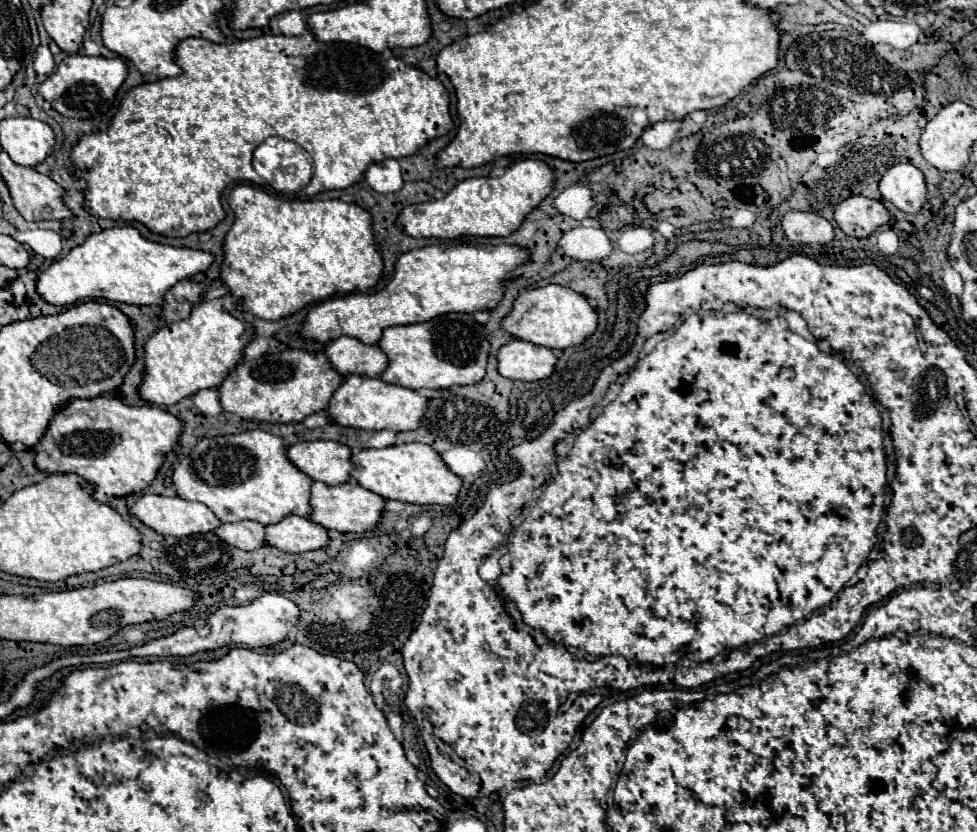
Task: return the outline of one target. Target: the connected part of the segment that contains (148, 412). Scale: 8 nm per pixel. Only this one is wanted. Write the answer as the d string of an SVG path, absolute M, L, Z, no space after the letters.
M96 396L90 400L72 400L56 412L44 438L38 442L36 466L46 472L74 472L94 486L94 498L108 502L112 498L138 494L160 470L166 454L178 444L184 422L160 406L128 406L120 396Z

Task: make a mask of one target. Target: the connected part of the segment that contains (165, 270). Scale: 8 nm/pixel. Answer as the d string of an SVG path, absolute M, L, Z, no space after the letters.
M134 226L108 228L92 234L84 244L72 248L64 258L40 272L36 290L56 306L68 306L78 300L110 300L124 304L162 304L166 292L180 280L206 272L214 256L194 248L176 248L160 242L146 240Z

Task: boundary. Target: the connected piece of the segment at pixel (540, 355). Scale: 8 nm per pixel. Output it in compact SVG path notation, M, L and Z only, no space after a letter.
M514 338L498 352L498 372L510 380L536 382L550 378L558 356L554 350Z

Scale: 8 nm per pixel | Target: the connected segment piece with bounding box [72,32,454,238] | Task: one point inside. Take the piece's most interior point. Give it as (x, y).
(175, 144)

